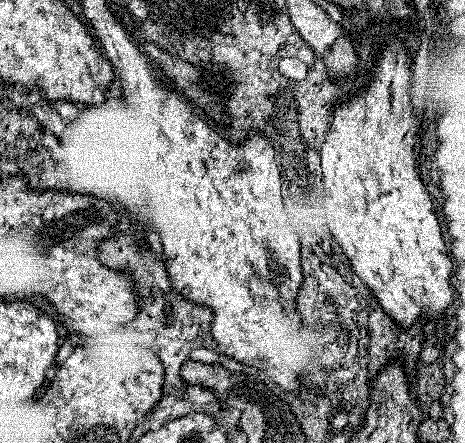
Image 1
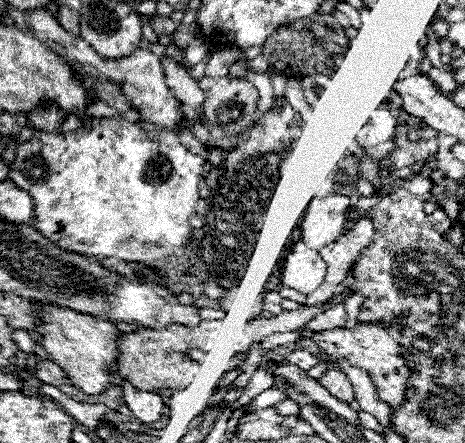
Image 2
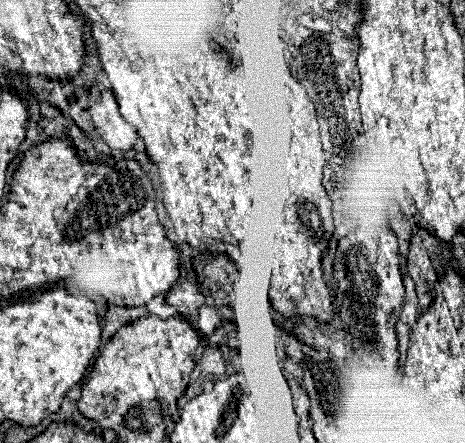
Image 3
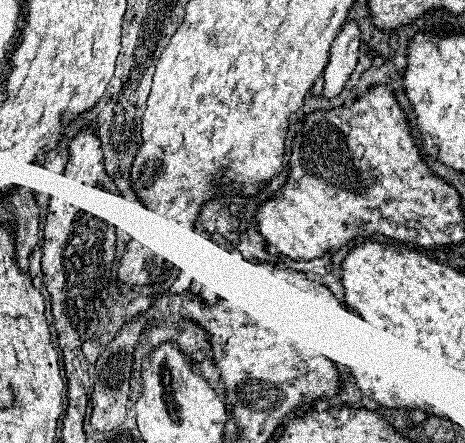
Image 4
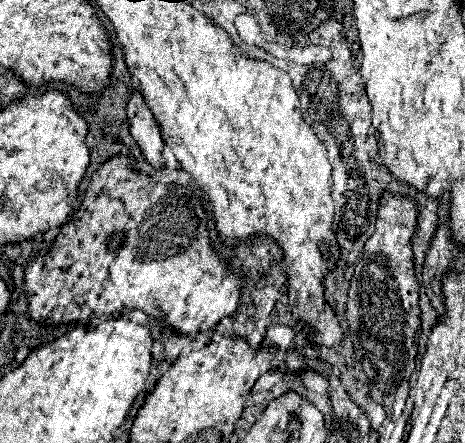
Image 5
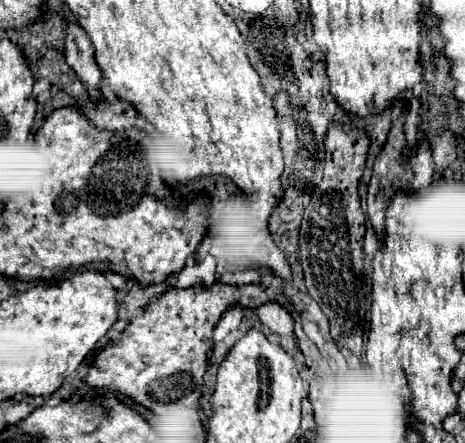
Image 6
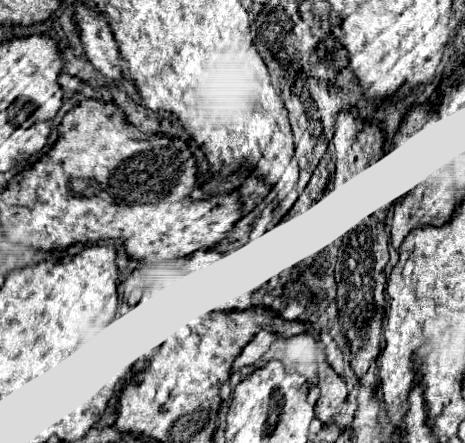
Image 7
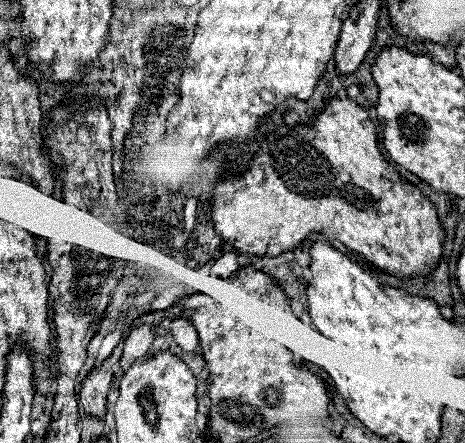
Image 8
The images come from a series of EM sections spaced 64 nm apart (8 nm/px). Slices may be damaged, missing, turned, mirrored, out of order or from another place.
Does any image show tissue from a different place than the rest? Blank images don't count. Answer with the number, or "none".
2

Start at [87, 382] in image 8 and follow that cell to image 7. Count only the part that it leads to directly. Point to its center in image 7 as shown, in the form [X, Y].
[333, 395]

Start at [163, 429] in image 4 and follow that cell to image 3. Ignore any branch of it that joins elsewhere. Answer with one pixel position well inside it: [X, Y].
[219, 438]

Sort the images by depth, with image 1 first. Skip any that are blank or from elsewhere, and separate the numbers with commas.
1, 3, 4, 5, 6, 7, 8

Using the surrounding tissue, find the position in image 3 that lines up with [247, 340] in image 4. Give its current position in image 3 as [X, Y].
[167, 356]

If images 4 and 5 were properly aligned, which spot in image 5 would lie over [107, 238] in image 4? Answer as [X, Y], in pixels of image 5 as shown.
[355, 302]

